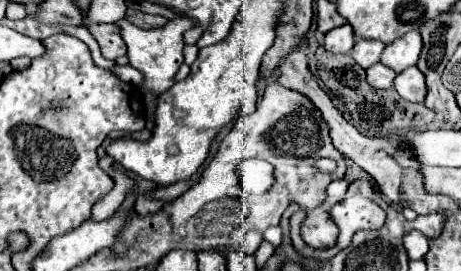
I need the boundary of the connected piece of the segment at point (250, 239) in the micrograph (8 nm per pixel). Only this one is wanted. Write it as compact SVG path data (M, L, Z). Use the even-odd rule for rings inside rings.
M248 231L248 233L244 235L244 239L240 241L238 249L242 249L244 253L254 253L254 251L258 249L260 241L262 241L262 235L260 235L258 231Z

